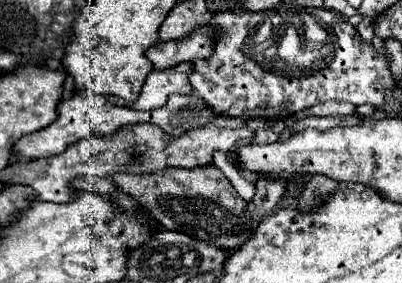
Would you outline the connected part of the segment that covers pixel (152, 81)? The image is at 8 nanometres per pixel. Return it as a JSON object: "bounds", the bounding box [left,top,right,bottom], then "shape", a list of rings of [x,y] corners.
{"bounds":[137,64,193,110],"shape":[[[179,64],[175,70],[161,70],[161,72],[151,72],[141,88],[137,108],[139,110],[151,110],[159,108],[167,102],[167,96],[177,92],[177,94],[191,94],[193,86],[189,82],[189,74],[193,70],[193,64]]]}

